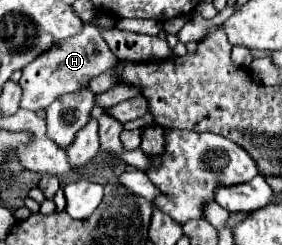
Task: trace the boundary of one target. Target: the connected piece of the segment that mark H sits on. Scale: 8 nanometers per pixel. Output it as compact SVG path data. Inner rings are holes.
M85 22L81 32L63 38L61 42L55 42L55 46L47 48L43 54L39 54L31 64L23 68L23 76L19 80L23 88L23 98L21 98L21 108L25 110L45 110L55 98L67 94L67 92L77 92L89 84L91 78L99 76L107 68L115 66L119 60L103 40L99 28L91 22Z

